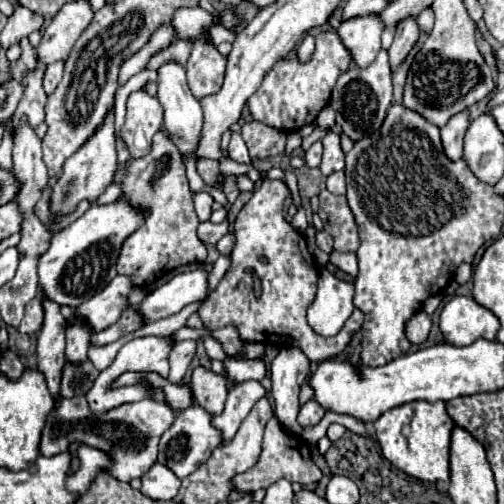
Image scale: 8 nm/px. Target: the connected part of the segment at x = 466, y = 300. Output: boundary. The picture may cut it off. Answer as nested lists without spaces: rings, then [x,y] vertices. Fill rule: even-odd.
[[[453,296],[441,310],[439,328],[445,342],[453,346],[467,346],[477,338],[495,340],[499,320],[493,312],[479,306],[469,296]]]

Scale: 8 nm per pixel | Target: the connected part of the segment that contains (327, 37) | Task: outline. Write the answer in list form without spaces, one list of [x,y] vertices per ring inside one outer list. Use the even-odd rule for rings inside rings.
[[[335,30],[321,32],[315,40],[317,40],[315,52],[309,62],[299,62],[297,58],[281,58],[265,74],[257,92],[247,100],[253,120],[277,128],[285,134],[291,134],[303,128],[305,124],[309,124],[309,120],[315,122],[319,112],[329,104],[331,90],[339,74],[343,74],[349,68],[351,58],[349,58],[349,50],[341,46],[341,38],[337,36]]]

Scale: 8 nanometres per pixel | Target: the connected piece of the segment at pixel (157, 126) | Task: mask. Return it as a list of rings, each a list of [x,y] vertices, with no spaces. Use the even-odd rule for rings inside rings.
[[[145,90],[131,92],[127,100],[127,120],[121,136],[129,146],[131,158],[141,158],[149,152],[151,140],[163,126],[163,106]]]

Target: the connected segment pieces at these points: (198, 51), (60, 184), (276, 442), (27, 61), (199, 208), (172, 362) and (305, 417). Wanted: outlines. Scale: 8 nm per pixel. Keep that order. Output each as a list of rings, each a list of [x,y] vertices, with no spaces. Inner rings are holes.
[[[197,40],[187,60],[187,82],[197,100],[221,90],[225,76],[227,56],[223,56],[213,44]]]
[[[113,108],[107,112],[107,116],[105,116],[105,120],[103,120],[103,124],[87,138],[87,142],[75,152],[75,154],[71,154],[69,158],[67,158],[67,162],[65,162],[65,166],[63,166],[63,174],[61,174],[61,178],[55,182],[55,186],[53,186],[53,196],[51,196],[51,210],[53,212],[59,212],[61,214],[61,218],[57,218],[57,220],[63,220],[69,212],[73,212],[75,210],[75,206],[81,202],[81,200],[91,200],[91,202],[95,202],[97,200],[97,196],[113,182],[113,174],[115,174],[115,170],[117,170],[117,154],[115,154],[115,134],[113,134],[113,118],[115,118],[115,114],[113,114]]]
[[[273,416],[265,426],[261,458],[257,460],[257,464],[251,470],[247,470],[243,474],[235,474],[231,478],[231,484],[233,484],[233,490],[237,490],[241,494],[247,494],[247,492],[255,492],[255,490],[261,490],[261,488],[265,490],[265,488],[269,488],[273,482],[277,482],[281,478],[287,478],[289,482],[299,482],[303,486],[309,486],[309,484],[317,484],[321,480],[321,470],[311,460],[307,442],[303,438],[299,438],[299,436],[293,436],[293,434],[285,432],[281,428],[281,424],[277,422],[277,418]]]
[[[21,38],[19,46],[21,46],[21,60],[23,60],[25,68],[27,68],[29,72],[33,72],[33,70],[37,68],[37,56],[35,56],[35,48],[29,44],[29,38]]]
[[[197,192],[195,194],[195,212],[197,212],[197,216],[199,216],[201,222],[209,220],[209,216],[211,216],[211,204],[213,204],[213,198],[207,192]]]
[[[185,340],[185,342],[179,342],[171,348],[171,352],[169,352],[169,376],[167,376],[169,382],[177,384],[183,380],[189,364],[193,360],[195,346],[197,346],[195,340]]]
[[[313,398],[313,400],[309,400],[307,404],[301,406],[297,420],[299,420],[301,426],[313,426],[323,418],[323,414],[325,414],[325,408]]]

